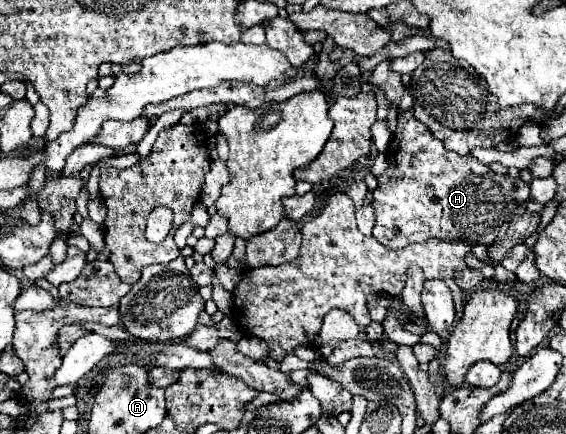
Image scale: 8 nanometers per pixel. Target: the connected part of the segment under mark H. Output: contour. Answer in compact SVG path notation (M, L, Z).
M413 113L399 115L397 131L387 149L389 167L381 175L377 193L373 191L373 207L375 207L375 227L373 237L385 247L403 249L411 243L421 243L427 239L449 239L463 241L469 245L481 243L491 245L505 223L509 213L515 213L529 199L529 185L521 179L511 179L509 175L493 173L487 165L479 163L471 155L459 157L457 153L449 153L437 139L431 137L429 129L419 123Z

